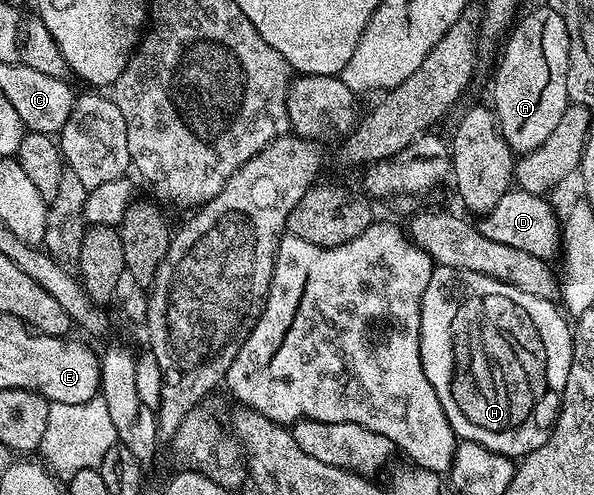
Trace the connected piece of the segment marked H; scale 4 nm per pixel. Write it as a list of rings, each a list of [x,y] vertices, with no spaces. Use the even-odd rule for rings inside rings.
[[[433,266],[432,276],[426,285],[426,293],[422,293],[420,298],[420,356],[422,357],[422,369],[426,373],[426,381],[434,389],[446,417],[450,421],[452,431],[456,434],[457,440],[466,443],[477,443],[499,455],[509,457],[523,457],[530,454],[534,449],[538,449],[544,444],[546,438],[546,423],[544,427],[544,403],[536,399],[532,403],[532,411],[524,415],[524,391],[528,395],[540,395],[544,387],[540,384],[540,378],[544,375],[544,383],[556,394],[556,397],[563,396],[566,389],[566,377],[570,373],[572,364],[572,332],[569,320],[562,314],[561,308],[551,299],[534,297],[534,293],[522,293],[514,285],[504,283],[494,277],[486,277],[482,273],[473,271],[459,271],[453,267]]]

